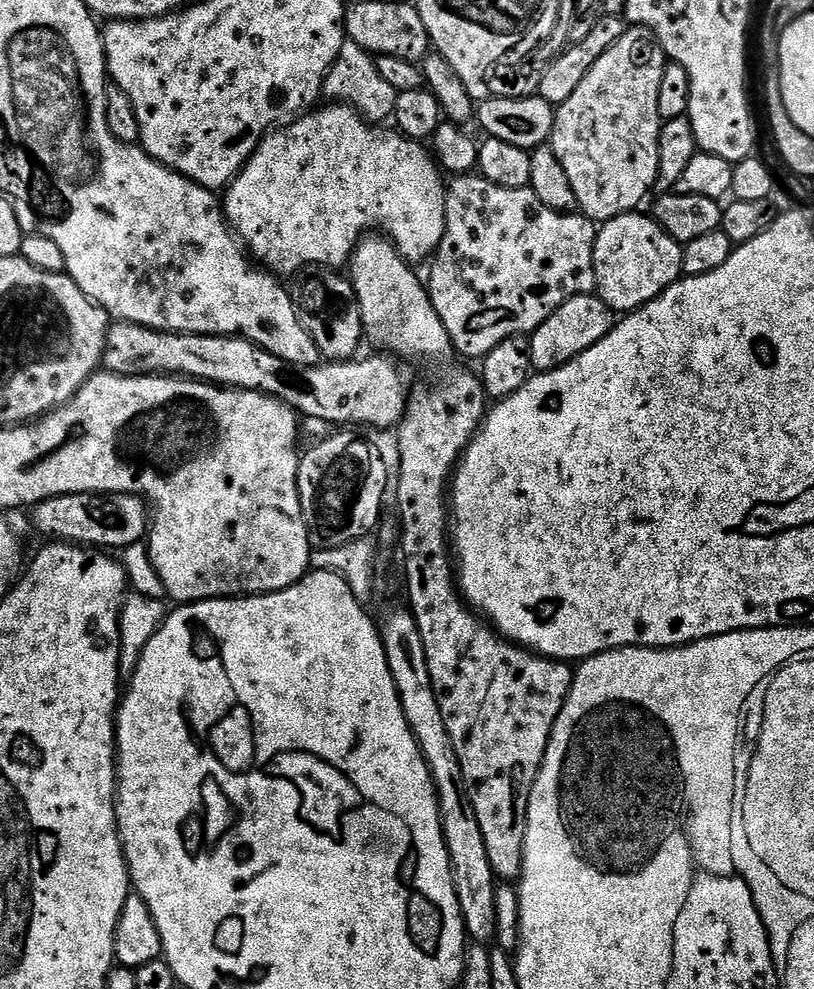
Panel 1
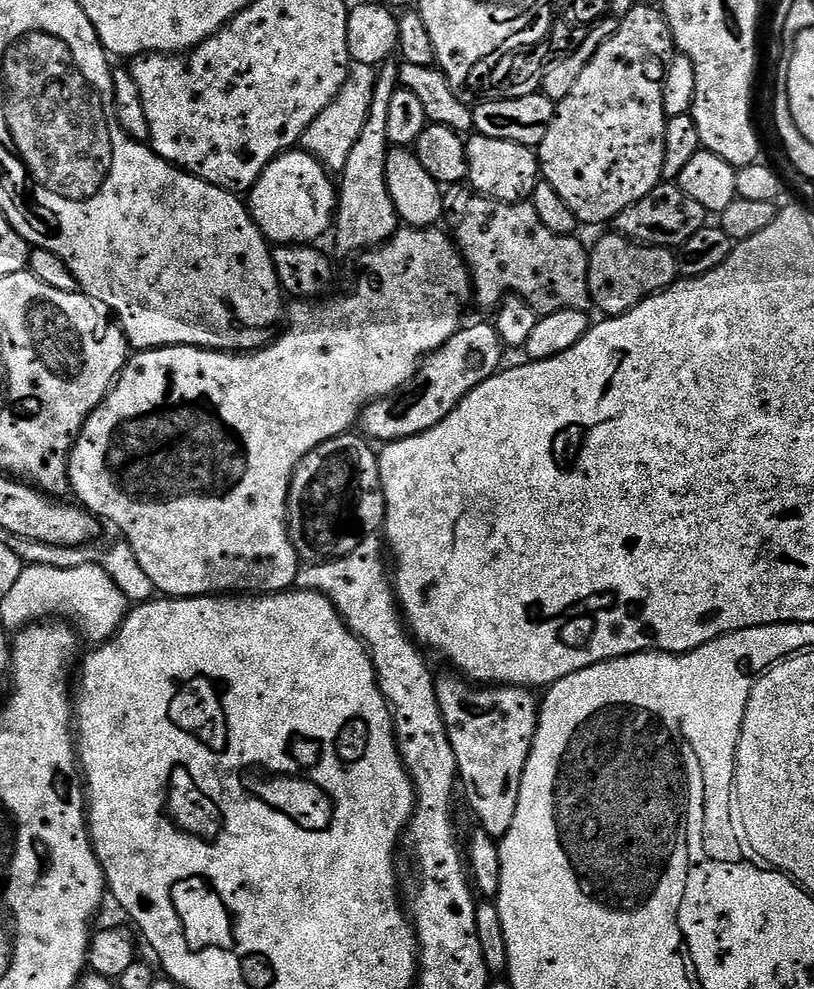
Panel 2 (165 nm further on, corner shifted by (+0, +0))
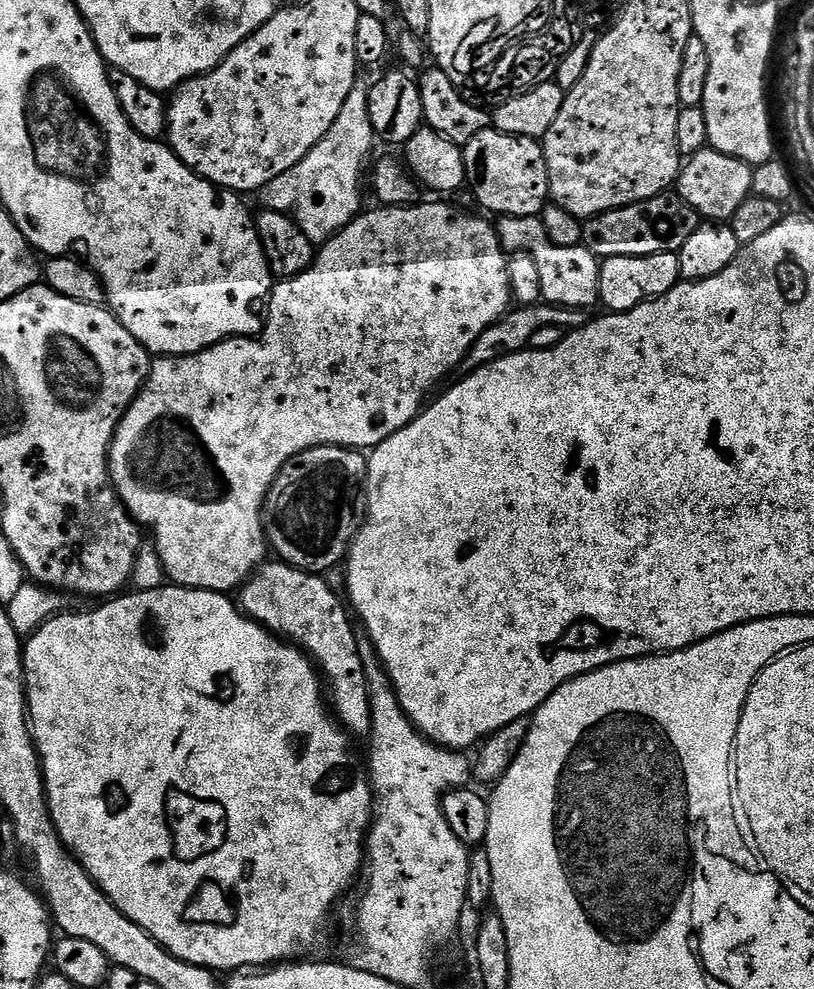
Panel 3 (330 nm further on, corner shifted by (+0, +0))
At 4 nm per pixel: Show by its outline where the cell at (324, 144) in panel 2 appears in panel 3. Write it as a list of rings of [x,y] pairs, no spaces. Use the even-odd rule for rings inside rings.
[[[364,82],[349,88],[346,102],[340,104],[338,118],[324,129],[324,137],[314,150],[310,150],[298,166],[263,184],[258,193],[267,211],[290,216],[313,246],[325,244],[329,238],[337,236],[362,211],[360,179],[364,176],[364,163],[372,152],[372,143],[378,140],[370,122],[368,90],[369,85]]]

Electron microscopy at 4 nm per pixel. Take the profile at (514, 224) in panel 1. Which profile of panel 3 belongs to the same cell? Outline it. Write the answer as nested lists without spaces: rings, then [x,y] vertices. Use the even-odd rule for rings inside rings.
[[[502,216],[495,221],[496,237],[505,253],[525,252],[538,266],[542,278],[542,297],[558,308],[583,308],[592,310],[600,298],[601,261],[583,246],[554,246],[539,216]]]

